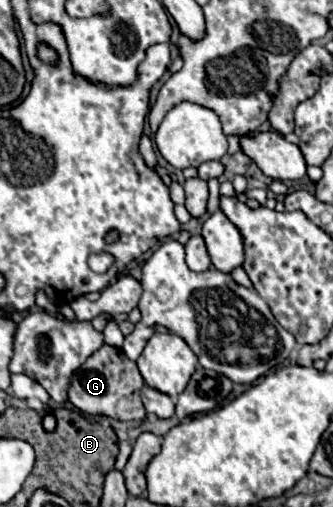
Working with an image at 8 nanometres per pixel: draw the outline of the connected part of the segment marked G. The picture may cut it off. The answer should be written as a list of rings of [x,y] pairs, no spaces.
[[[103,344],[95,354],[87,358],[87,362],[71,376],[71,384],[67,390],[69,402],[89,416],[111,416],[117,420],[143,420],[147,416],[139,390],[143,386],[143,376],[135,362],[131,362],[123,350]]]

